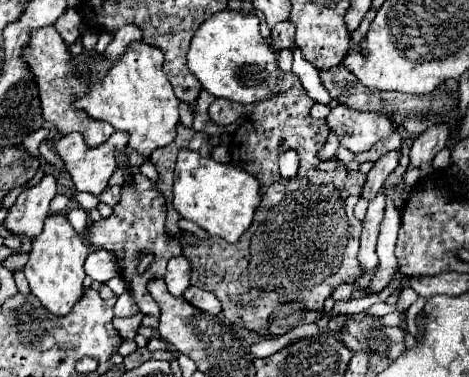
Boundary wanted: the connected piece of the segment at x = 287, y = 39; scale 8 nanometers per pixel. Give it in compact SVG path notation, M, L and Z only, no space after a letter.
M284 21L284 23L278 23L274 29L272 29L272 45L276 51L282 51L286 47L294 47L294 23L292 21Z

